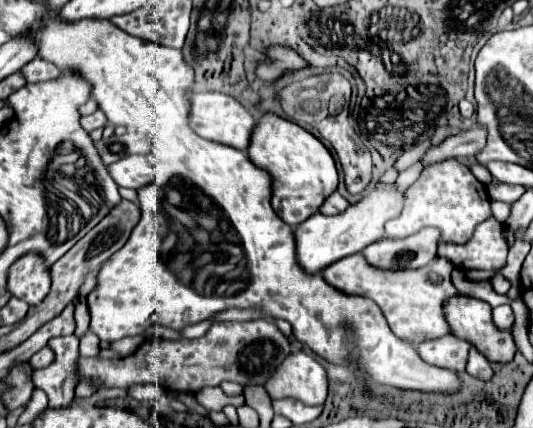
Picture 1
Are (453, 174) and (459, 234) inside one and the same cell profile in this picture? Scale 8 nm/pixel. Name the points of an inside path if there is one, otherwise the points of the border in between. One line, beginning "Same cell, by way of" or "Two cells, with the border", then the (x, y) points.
Same cell, by way of (453, 185), (464, 213)

